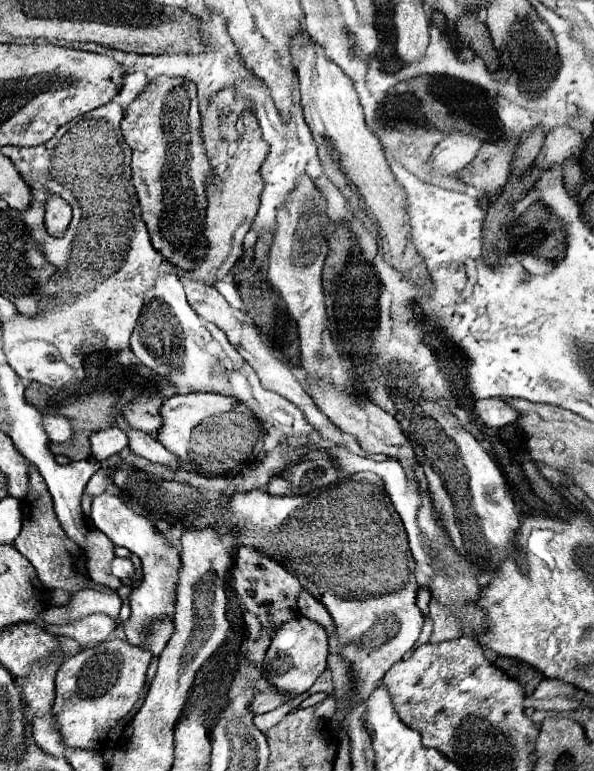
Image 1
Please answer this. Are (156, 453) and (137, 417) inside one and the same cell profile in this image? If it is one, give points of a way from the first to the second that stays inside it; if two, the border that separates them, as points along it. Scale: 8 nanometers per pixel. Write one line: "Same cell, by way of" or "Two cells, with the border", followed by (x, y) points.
Two cells, with the border (122, 417), (125, 417), (127, 419), (127, 422), (129, 423), (129, 426), (132, 429), (140, 430), (141, 432), (156, 437)

